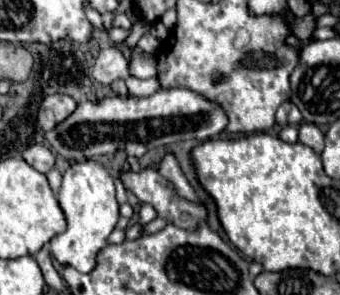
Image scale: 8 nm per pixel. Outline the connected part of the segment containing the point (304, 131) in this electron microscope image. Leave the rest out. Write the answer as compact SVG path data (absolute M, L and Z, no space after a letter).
M301 123L299 125L299 141L307 147L311 147L317 155L323 151L323 133L313 123Z

